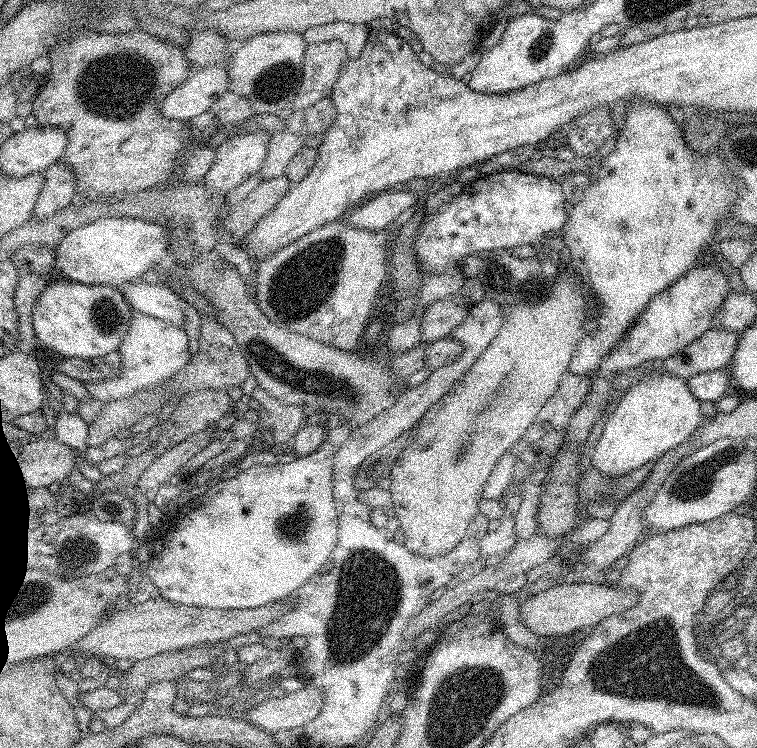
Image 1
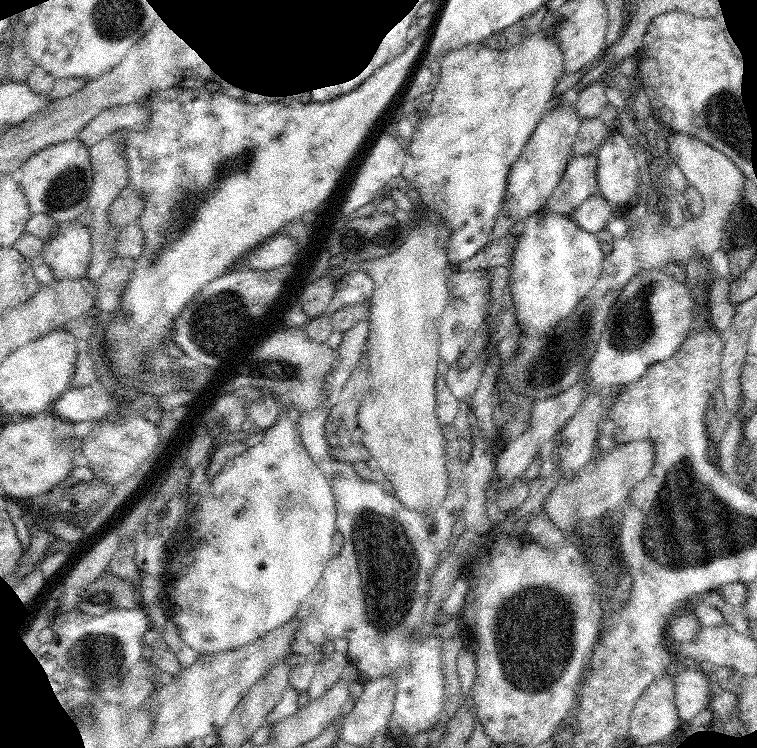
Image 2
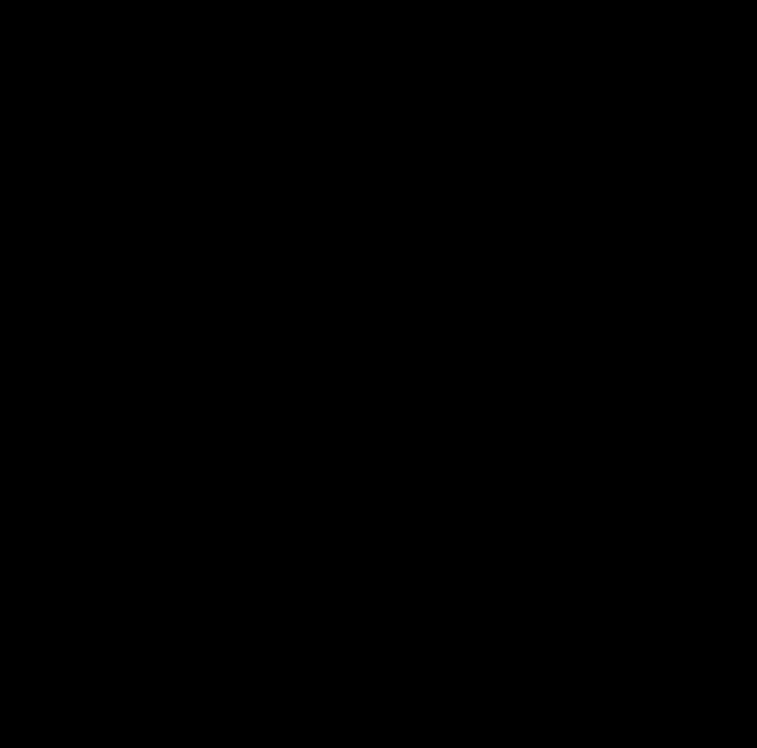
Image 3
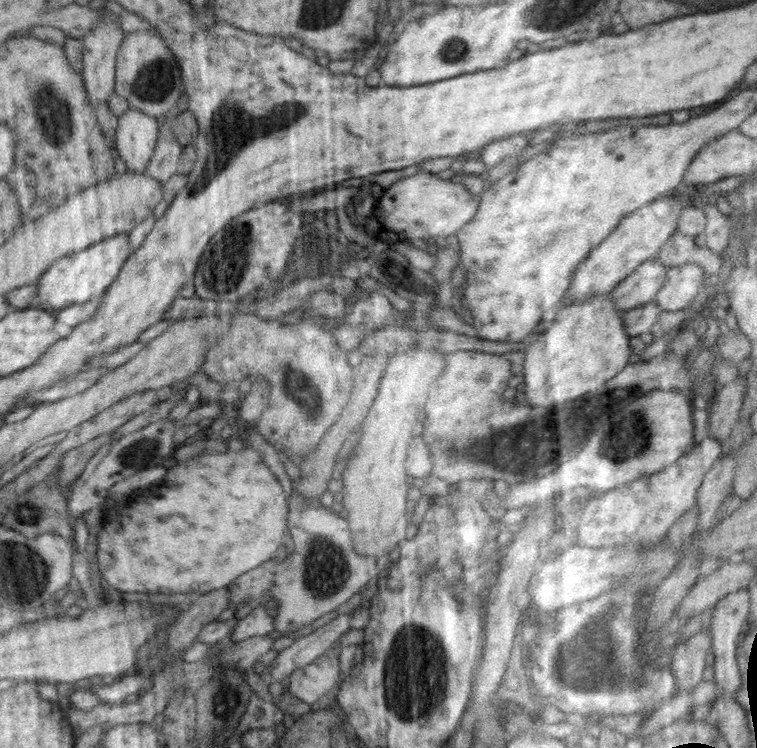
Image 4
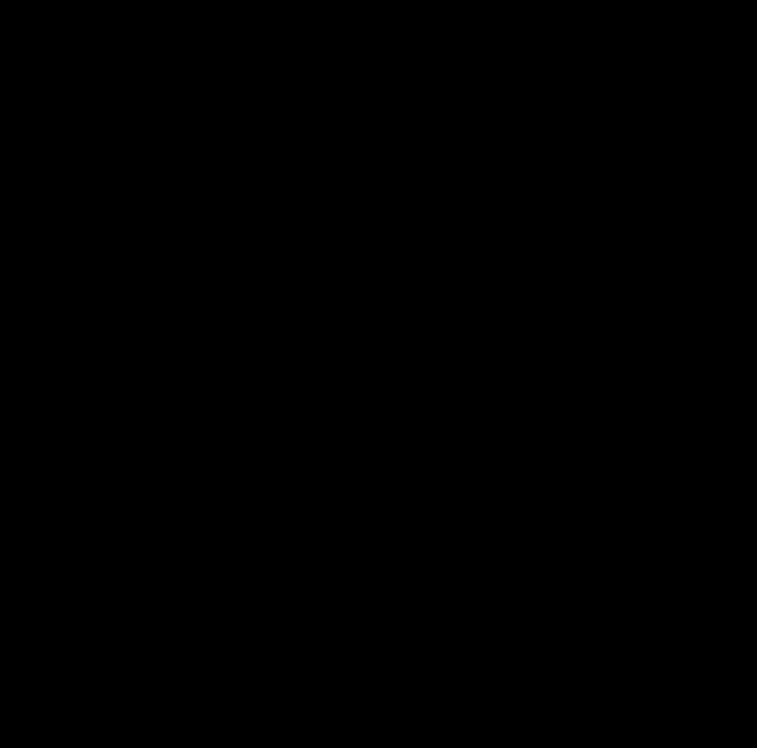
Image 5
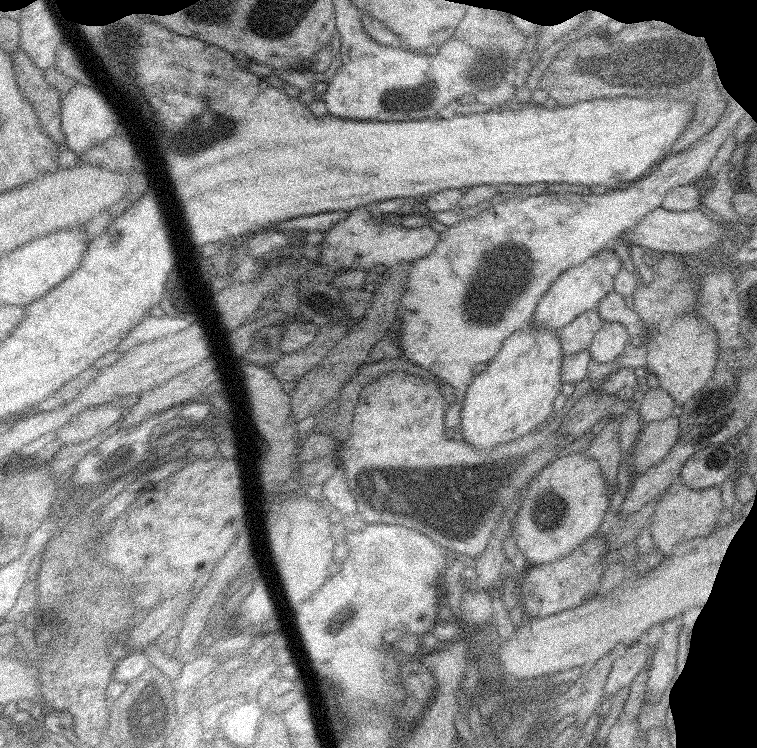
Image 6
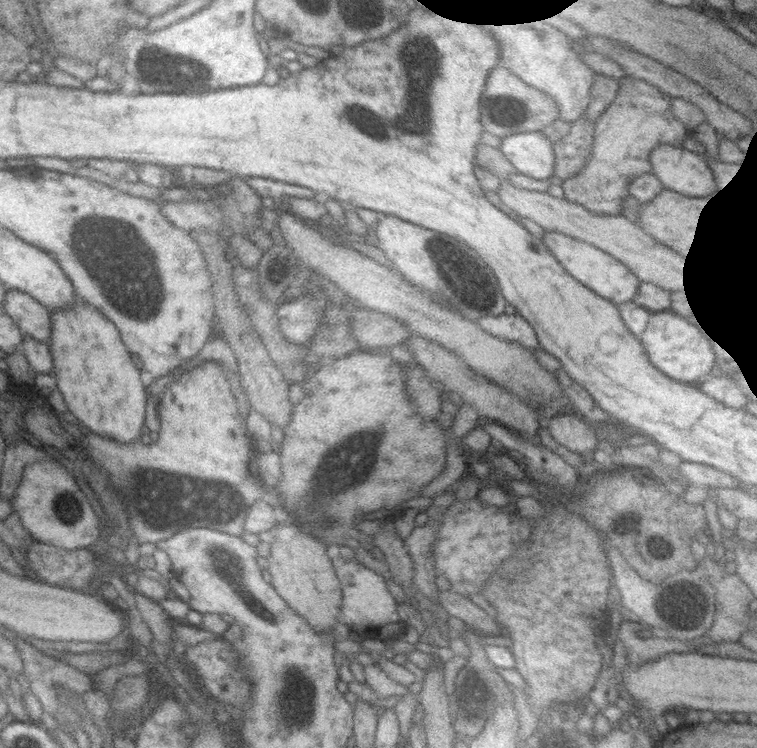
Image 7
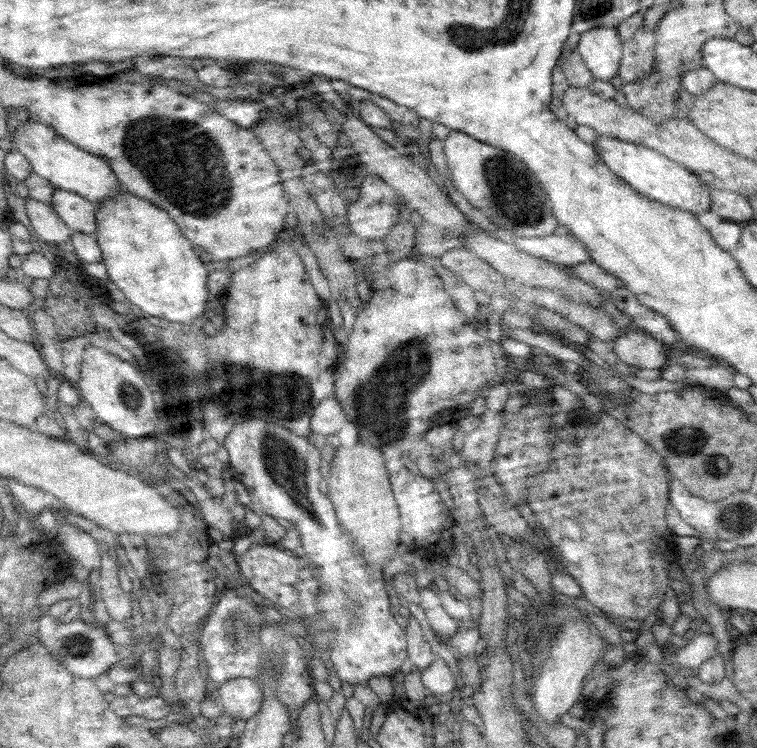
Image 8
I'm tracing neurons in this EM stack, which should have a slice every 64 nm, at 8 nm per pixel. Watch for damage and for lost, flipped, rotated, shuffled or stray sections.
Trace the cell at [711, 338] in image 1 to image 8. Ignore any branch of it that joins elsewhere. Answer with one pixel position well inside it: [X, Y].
[74, 210]

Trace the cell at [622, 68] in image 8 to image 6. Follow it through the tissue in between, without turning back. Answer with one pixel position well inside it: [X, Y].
[32, 83]

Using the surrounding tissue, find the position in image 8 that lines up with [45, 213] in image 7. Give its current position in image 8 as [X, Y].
[99, 120]

